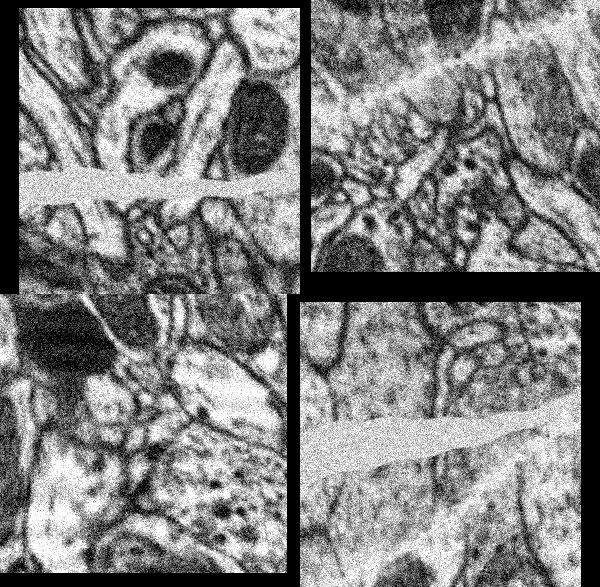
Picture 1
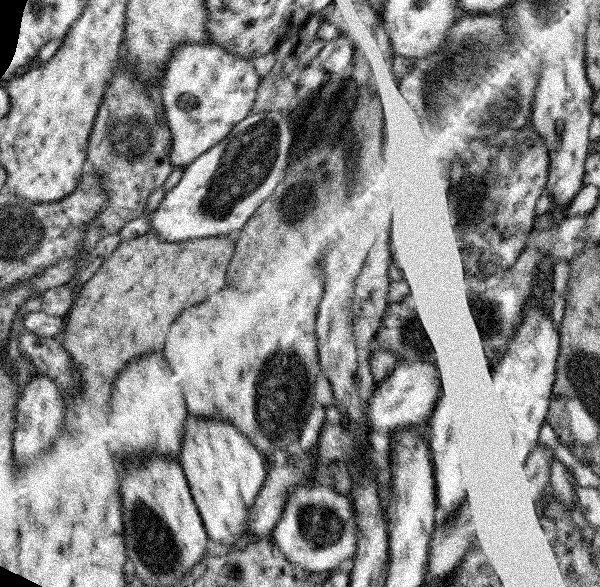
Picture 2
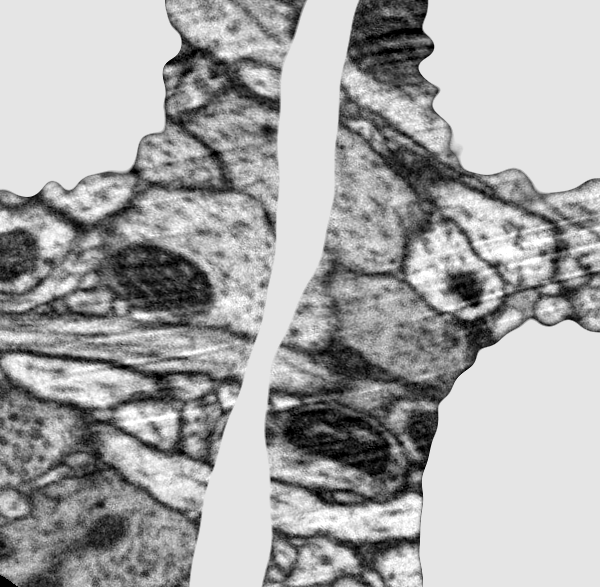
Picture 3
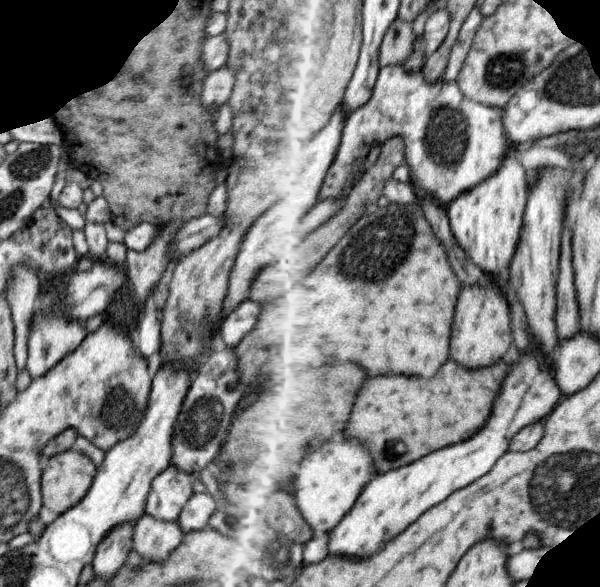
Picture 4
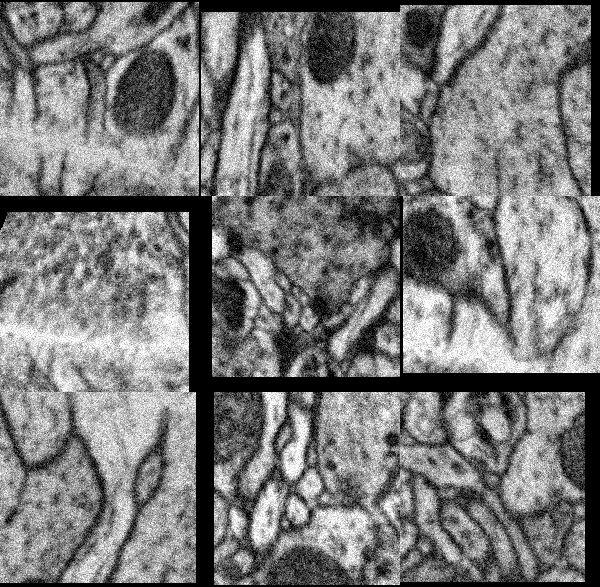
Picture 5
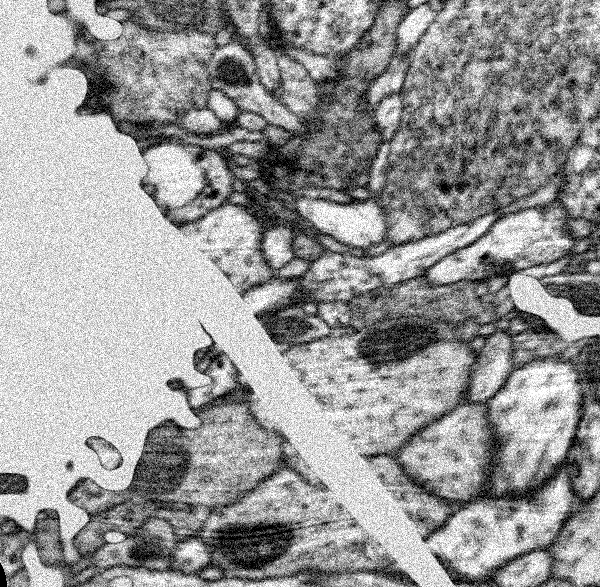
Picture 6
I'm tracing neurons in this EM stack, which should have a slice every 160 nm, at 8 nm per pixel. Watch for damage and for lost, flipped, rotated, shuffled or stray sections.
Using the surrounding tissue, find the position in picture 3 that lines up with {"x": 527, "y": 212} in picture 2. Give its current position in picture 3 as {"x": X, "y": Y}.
{"x": 338, "y": 492}

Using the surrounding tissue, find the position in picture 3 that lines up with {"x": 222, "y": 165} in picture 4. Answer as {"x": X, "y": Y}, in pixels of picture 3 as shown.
{"x": 113, "y": 464}

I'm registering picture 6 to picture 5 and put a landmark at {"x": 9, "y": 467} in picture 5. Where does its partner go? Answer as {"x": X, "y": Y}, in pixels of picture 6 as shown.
{"x": 407, "y": 426}

